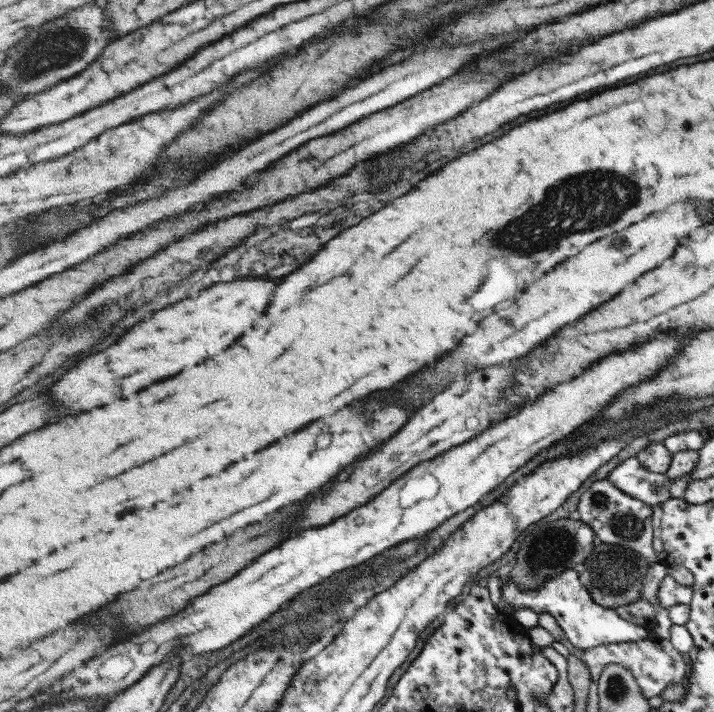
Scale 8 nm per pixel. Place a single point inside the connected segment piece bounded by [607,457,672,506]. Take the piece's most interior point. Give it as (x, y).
(652, 488)

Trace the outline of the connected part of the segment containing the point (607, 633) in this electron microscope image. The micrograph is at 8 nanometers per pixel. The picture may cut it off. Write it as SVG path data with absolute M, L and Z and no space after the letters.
M581 569L567 570L562 573L562 576L550 579L539 590L523 590L523 588L519 588L519 584L505 583L503 600L511 606L513 612L509 612L510 614L515 614L523 608L530 608L538 615L552 614L563 627L567 638L581 650L605 644L637 642L654 637L651 629L630 623L623 619L616 609L607 608L593 600L592 593L580 580L580 573Z

